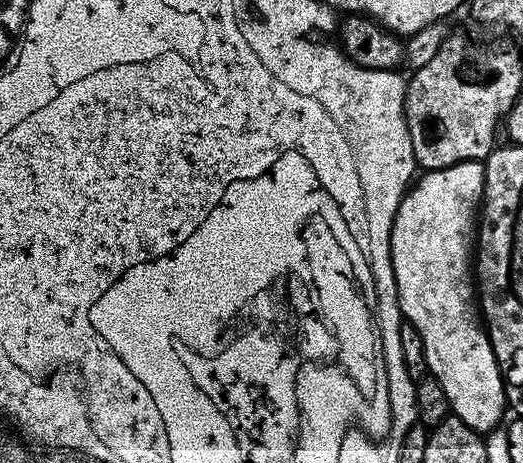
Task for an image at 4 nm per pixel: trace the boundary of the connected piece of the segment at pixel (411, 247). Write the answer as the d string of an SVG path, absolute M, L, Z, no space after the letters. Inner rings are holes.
M483 161L459 162L441 170L421 173L405 193L394 216L390 248L401 312L407 322L418 328L418 336L422 336L428 374L442 384L448 409L462 420L462 424L471 430L487 432L501 425L500 417L506 414L506 399L504 381L478 309L478 294L474 289L474 235L478 230L478 211L483 197Z

